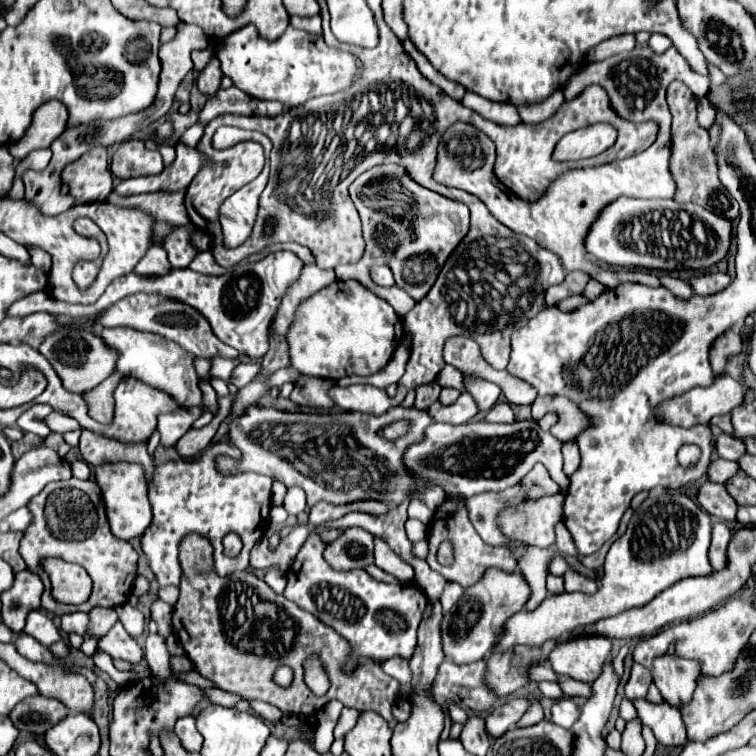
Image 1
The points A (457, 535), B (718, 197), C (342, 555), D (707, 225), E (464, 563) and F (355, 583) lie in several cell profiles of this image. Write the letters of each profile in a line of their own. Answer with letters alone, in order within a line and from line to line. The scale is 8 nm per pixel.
A E
B
C
D
F

